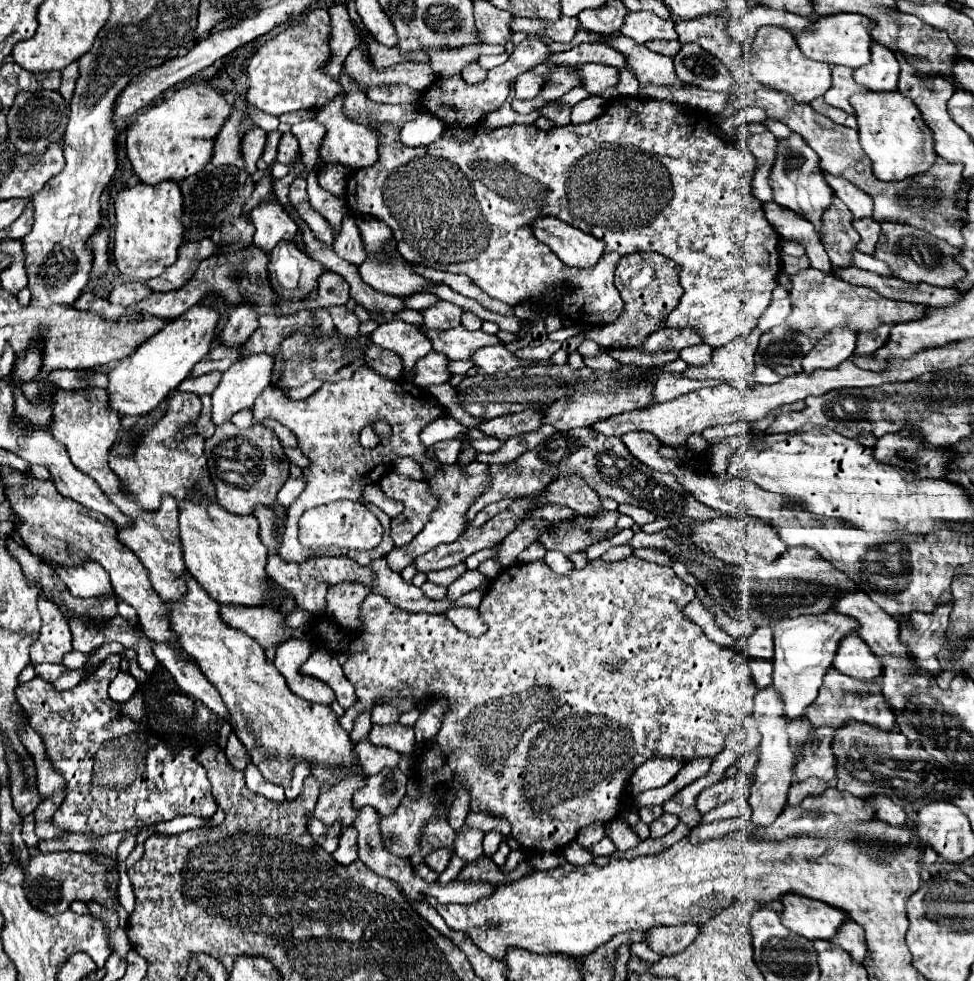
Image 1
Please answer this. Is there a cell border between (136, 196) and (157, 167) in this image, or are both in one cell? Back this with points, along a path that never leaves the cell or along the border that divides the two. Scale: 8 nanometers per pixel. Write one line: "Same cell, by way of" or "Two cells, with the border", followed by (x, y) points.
Two cells, with the border (141, 182), (145, 185), (158, 185), (159, 183), (161, 183), (161, 181), (169, 180), (176, 181), (179, 184)

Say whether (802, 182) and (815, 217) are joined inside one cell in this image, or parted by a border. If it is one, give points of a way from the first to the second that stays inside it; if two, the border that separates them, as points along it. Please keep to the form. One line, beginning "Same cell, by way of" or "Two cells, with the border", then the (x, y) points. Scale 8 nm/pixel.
Same cell, by way of (800, 190)

